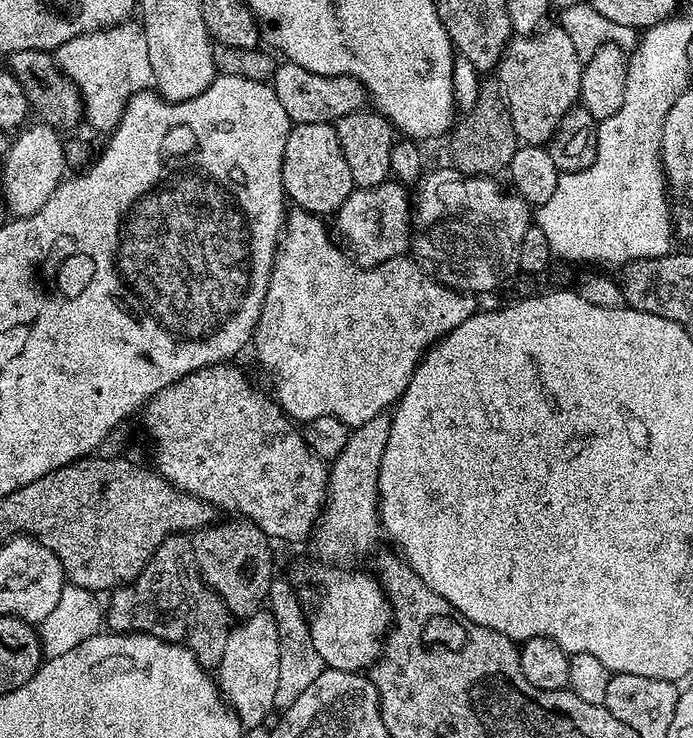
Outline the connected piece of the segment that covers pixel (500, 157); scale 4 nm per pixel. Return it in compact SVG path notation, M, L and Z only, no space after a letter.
M495 79L486 81L477 90L472 109L463 116L464 113L450 132L450 137L452 136L451 167L467 177L492 178L497 175L495 172L503 173L514 158L518 141L514 134L514 122L510 122L510 110L508 103L504 101L504 92Z

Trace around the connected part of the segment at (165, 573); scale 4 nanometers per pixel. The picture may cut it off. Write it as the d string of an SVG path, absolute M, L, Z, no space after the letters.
M173 534L158 546L152 555L152 561L138 574L138 578L123 588L111 593L112 601L106 604L106 624L113 632L121 634L143 634L154 636L169 644L182 644L196 656L197 662L204 668L216 670L226 654L227 636L230 629L230 613L222 598L210 585L205 584L194 558L192 541L187 535Z

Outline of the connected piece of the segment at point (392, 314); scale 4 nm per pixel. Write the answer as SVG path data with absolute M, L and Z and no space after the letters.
M293 207L287 213L284 230L276 249L276 261L272 267L272 277L266 290L264 312L260 315L259 324L256 325L256 333L252 335L251 347L256 348L256 356L260 359L261 366L269 368L276 375L276 393L274 393L274 396L280 407L283 408L285 416L296 422L333 416L347 424L349 429L353 429L370 422L375 416L385 415L399 401L400 395L406 390L406 386L425 352L429 351L437 340L449 336L454 329L462 326L462 322L466 322L466 318L476 315L478 311L477 297L472 294L457 292L454 288L447 288L445 284L439 284L431 276L424 275L424 272L416 265L415 260L404 256L396 256L393 260L387 260L373 268L361 268L353 263L349 253L337 243L330 228L330 233L328 233L328 228L324 223L325 221L315 212L308 212L305 208Z

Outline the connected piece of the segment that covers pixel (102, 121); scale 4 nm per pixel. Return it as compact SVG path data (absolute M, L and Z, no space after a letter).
M132 20L71 39L56 50L56 61L76 84L83 98L85 121L104 134L116 128L130 98L153 85L153 71L144 31Z

